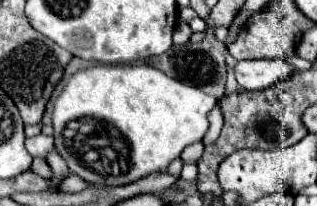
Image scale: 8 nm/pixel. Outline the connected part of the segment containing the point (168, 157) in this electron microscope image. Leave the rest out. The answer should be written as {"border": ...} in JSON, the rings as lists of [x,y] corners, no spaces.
{"border":[[[94,65],[76,71],[54,103],[52,127],[54,145],[64,157],[70,173],[90,185],[128,185],[154,171],[166,171],[182,149],[196,143],[208,131],[208,111],[216,97],[206,95],[200,87],[176,81],[150,65]]]}

